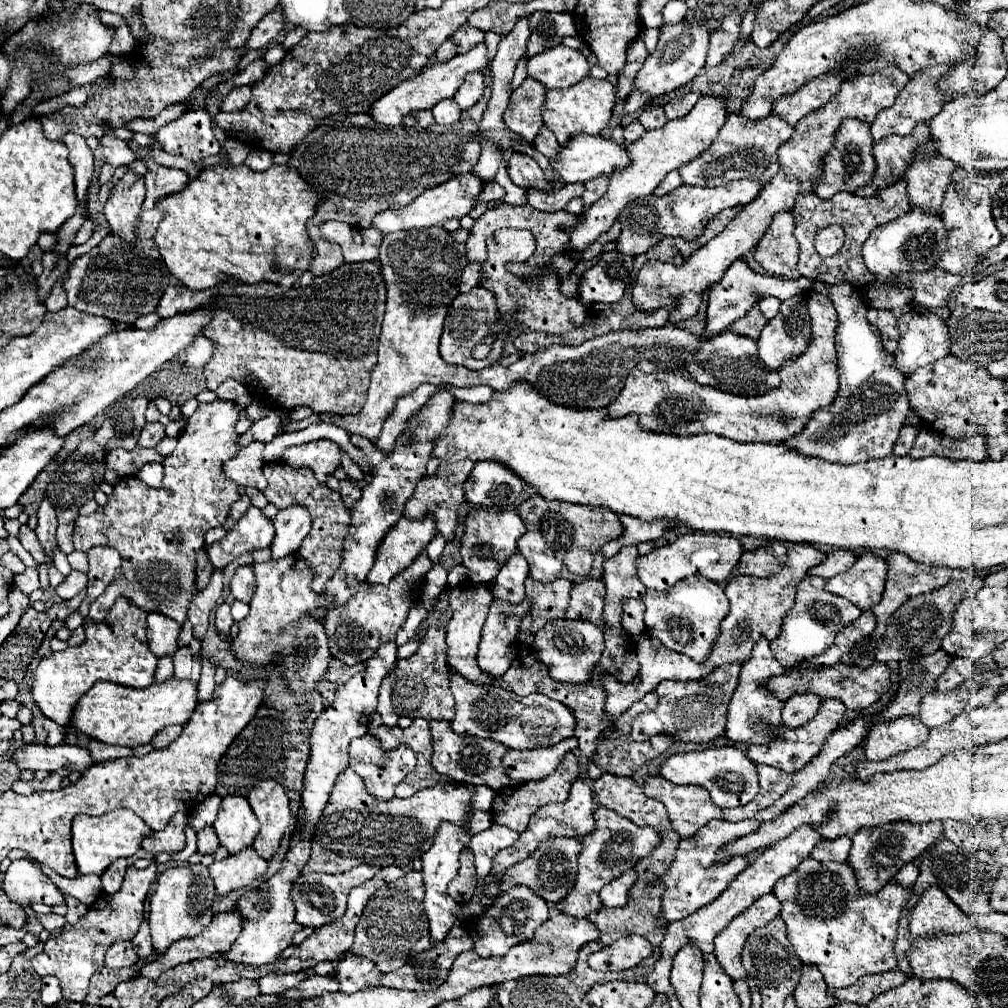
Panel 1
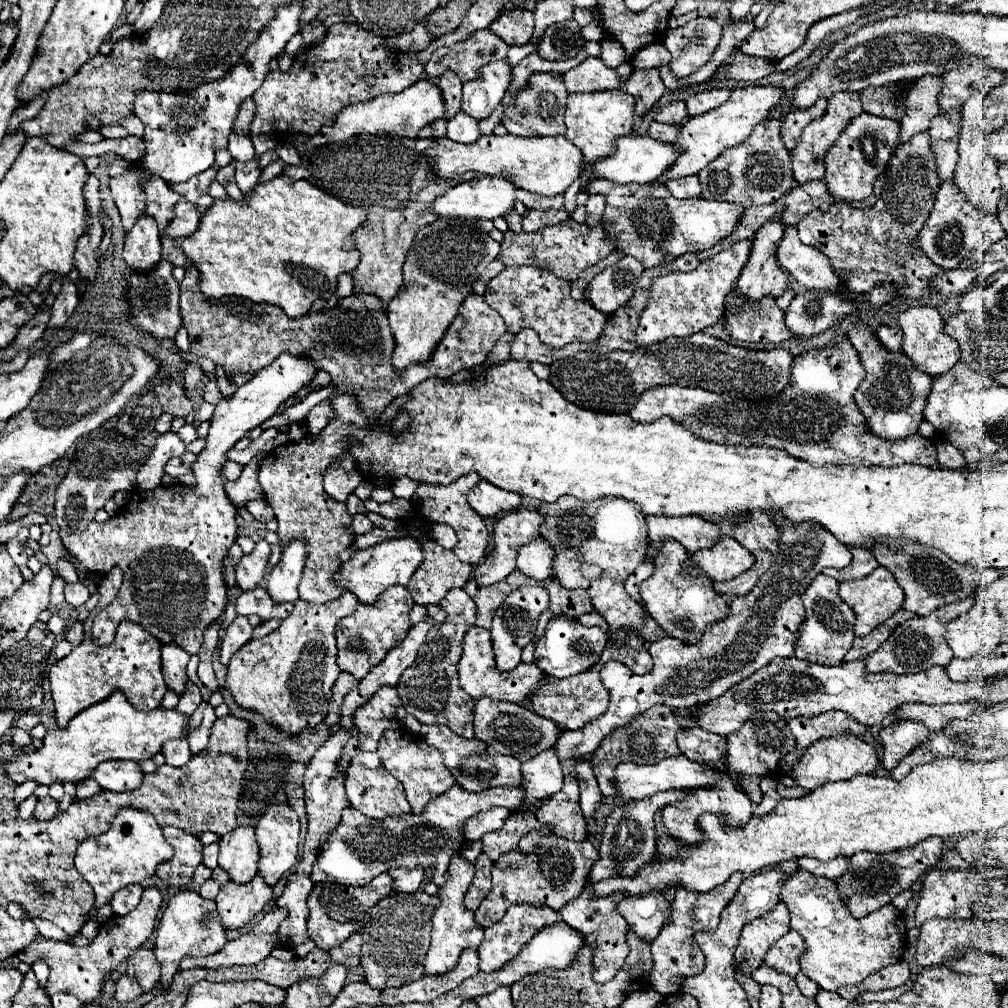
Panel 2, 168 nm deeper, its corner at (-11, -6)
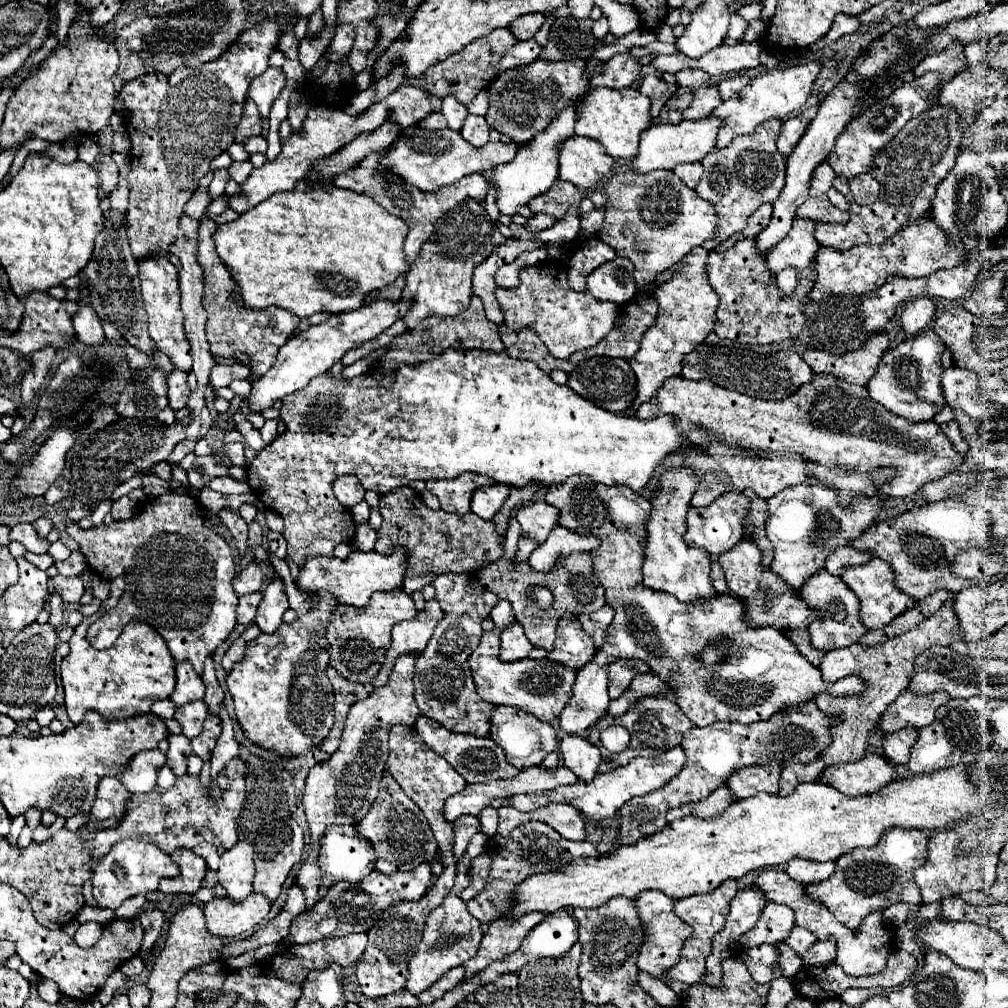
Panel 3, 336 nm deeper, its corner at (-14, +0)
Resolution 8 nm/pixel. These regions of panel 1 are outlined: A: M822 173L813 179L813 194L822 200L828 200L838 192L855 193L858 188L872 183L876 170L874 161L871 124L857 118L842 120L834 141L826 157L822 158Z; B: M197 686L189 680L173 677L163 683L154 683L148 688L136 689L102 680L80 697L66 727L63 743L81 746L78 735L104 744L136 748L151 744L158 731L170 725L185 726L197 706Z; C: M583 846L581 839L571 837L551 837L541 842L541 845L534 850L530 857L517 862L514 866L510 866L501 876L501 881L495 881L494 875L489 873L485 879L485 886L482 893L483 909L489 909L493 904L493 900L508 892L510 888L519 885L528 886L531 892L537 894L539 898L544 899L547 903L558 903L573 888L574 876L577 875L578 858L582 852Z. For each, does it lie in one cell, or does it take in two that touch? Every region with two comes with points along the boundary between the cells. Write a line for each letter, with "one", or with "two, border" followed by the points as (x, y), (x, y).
A: one
B: one
C: one

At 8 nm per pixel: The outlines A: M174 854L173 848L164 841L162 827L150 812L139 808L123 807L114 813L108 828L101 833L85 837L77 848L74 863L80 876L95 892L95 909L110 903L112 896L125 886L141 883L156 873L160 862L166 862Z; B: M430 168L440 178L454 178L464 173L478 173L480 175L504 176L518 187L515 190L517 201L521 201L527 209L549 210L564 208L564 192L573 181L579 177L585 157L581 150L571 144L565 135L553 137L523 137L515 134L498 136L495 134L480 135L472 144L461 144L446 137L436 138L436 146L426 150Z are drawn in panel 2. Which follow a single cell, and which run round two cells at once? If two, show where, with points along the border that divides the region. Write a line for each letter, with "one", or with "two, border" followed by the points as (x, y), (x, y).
A: one
B: two, border (518, 187), (527, 188), (530, 191), (546, 195), (563, 193)

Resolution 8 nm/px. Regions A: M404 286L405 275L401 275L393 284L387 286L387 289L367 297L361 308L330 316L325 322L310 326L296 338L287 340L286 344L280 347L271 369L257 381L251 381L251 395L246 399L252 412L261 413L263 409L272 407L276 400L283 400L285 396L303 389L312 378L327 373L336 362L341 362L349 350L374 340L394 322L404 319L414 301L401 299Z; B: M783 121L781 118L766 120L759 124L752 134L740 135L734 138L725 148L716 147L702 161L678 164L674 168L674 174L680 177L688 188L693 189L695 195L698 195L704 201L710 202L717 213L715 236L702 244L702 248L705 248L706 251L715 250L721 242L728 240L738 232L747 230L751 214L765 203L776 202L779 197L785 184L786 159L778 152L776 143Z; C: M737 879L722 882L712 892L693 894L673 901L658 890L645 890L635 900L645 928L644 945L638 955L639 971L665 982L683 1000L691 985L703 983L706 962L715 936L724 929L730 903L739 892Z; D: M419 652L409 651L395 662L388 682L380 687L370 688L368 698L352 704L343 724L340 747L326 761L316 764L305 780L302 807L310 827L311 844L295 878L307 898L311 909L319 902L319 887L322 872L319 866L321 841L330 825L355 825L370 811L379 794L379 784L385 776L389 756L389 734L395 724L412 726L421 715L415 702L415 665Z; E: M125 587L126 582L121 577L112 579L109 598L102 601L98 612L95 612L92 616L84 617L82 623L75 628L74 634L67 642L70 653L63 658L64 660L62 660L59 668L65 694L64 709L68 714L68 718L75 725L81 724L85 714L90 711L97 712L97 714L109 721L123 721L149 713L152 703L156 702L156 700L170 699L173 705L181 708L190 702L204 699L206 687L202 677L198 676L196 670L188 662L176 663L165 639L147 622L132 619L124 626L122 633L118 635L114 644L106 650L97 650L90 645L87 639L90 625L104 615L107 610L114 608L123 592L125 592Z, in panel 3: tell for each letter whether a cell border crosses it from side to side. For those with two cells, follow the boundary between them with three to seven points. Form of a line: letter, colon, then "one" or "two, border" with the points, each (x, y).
A: two, border (400, 299), (379, 297), (363, 305)
B: two, border (701, 161), (702, 173), (695, 189)
C: two, border (674, 901), (673, 911), (692, 930), (683, 942), (678, 961), (667, 973), (690, 985)
D: one
E: two, border (177, 663), (175, 665), (176, 682), (169, 698)

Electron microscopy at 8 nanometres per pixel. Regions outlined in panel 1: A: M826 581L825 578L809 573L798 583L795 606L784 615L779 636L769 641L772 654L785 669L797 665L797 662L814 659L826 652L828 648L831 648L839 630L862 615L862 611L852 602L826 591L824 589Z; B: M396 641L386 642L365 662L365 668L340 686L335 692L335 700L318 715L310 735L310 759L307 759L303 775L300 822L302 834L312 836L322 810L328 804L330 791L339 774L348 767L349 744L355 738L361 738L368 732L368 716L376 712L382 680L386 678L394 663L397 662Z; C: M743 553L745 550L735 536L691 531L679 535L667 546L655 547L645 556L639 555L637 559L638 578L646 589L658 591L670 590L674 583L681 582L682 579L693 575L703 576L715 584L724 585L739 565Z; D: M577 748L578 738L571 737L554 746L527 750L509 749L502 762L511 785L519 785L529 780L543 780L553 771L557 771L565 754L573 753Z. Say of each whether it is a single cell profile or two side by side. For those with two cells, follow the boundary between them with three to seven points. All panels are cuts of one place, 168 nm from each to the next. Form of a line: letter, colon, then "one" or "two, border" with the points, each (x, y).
A: one
B: one
C: one
D: one

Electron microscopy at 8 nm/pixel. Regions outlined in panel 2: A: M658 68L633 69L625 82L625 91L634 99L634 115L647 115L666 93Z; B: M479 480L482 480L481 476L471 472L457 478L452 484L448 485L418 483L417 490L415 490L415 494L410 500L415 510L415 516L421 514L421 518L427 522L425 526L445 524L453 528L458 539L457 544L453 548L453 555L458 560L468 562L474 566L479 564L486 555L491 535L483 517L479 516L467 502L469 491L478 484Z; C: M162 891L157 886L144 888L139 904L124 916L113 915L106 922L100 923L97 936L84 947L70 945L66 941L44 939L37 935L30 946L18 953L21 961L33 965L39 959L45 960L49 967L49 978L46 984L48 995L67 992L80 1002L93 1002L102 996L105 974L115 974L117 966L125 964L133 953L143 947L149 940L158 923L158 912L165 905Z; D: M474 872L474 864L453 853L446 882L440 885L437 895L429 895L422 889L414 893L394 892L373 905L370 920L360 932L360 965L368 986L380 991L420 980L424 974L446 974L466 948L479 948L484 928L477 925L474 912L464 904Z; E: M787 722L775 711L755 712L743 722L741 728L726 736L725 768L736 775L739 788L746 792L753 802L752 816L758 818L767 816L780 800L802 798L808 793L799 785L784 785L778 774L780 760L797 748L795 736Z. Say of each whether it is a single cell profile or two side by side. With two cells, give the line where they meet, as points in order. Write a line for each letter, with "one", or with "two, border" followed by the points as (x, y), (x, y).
A: one
B: one
C: one
D: two, border (437, 895), (436, 898), (439, 903), (431, 918), (430, 939), (423, 960), (425, 973)
E: two, border (777, 774), (766, 774), (759, 781), (761, 799), (754, 805)

